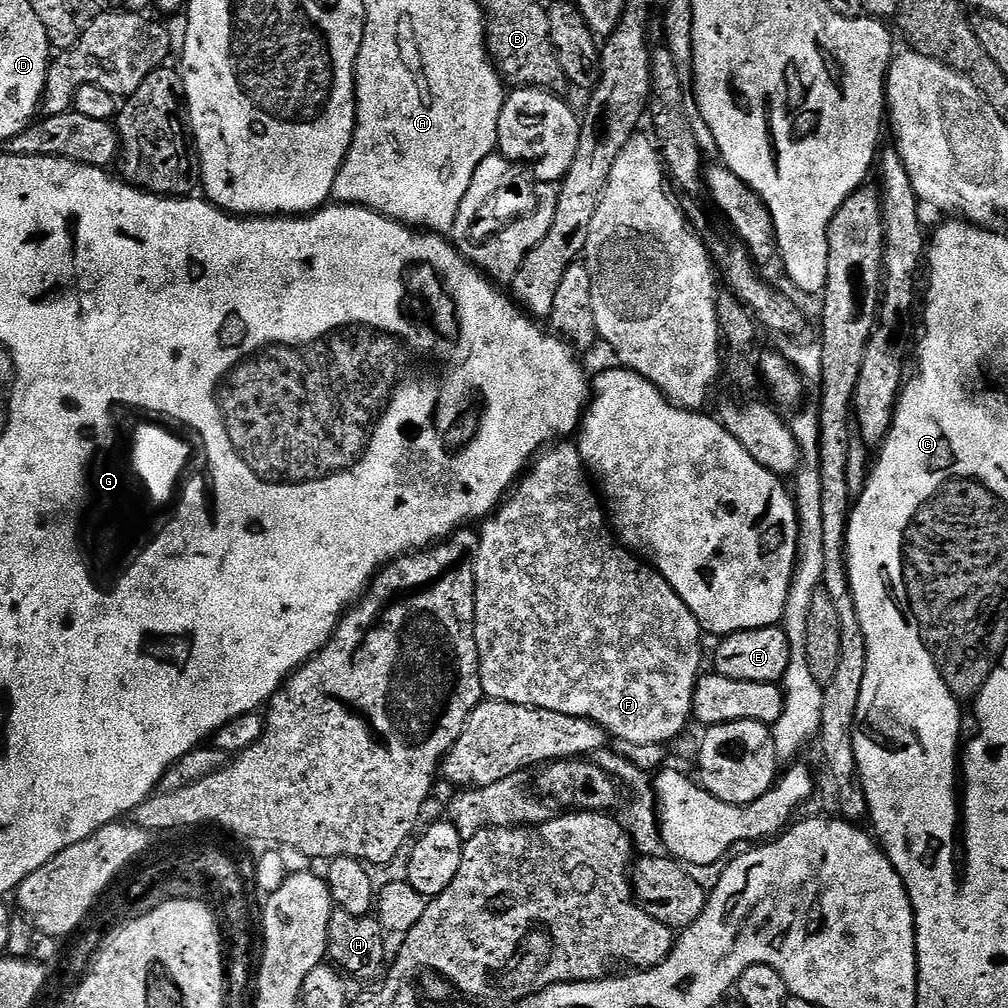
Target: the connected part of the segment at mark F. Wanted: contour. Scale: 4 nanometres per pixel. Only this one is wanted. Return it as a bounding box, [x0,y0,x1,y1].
[472,442,702,746]

